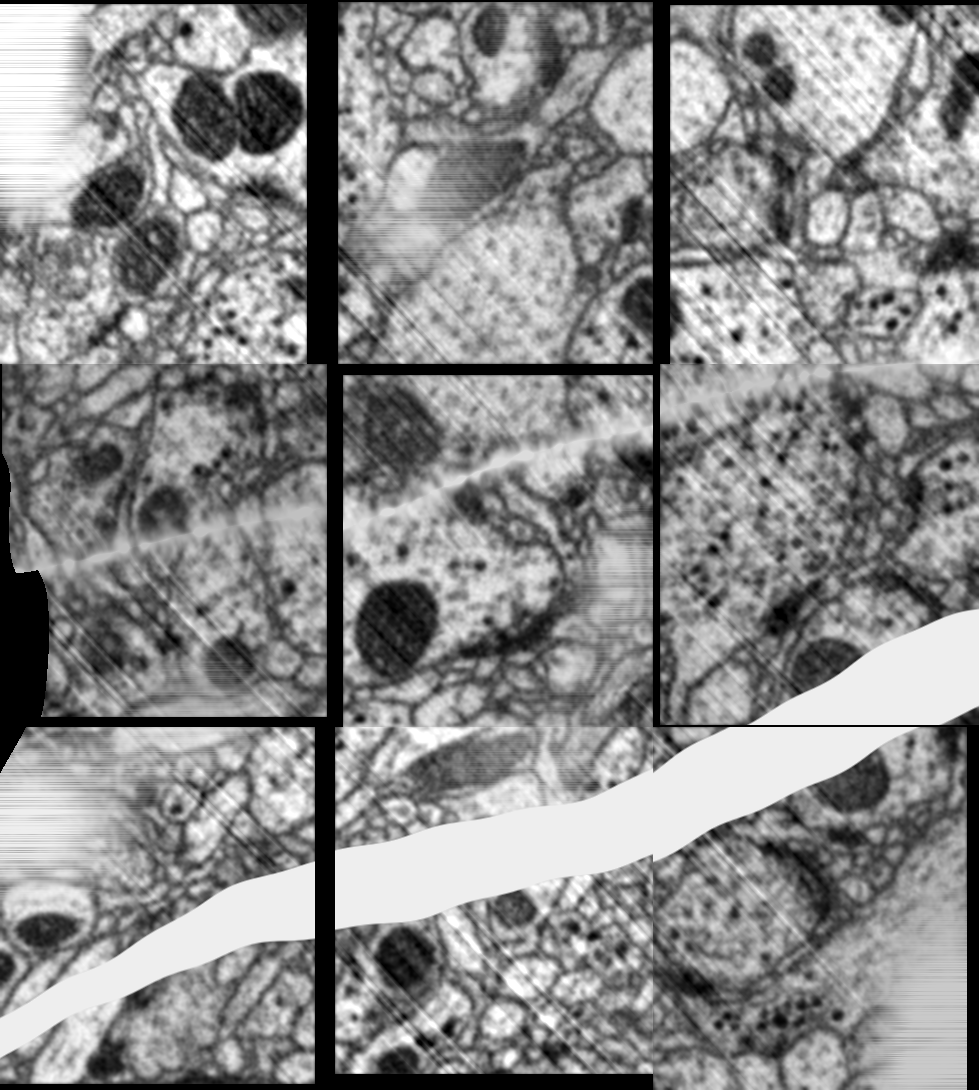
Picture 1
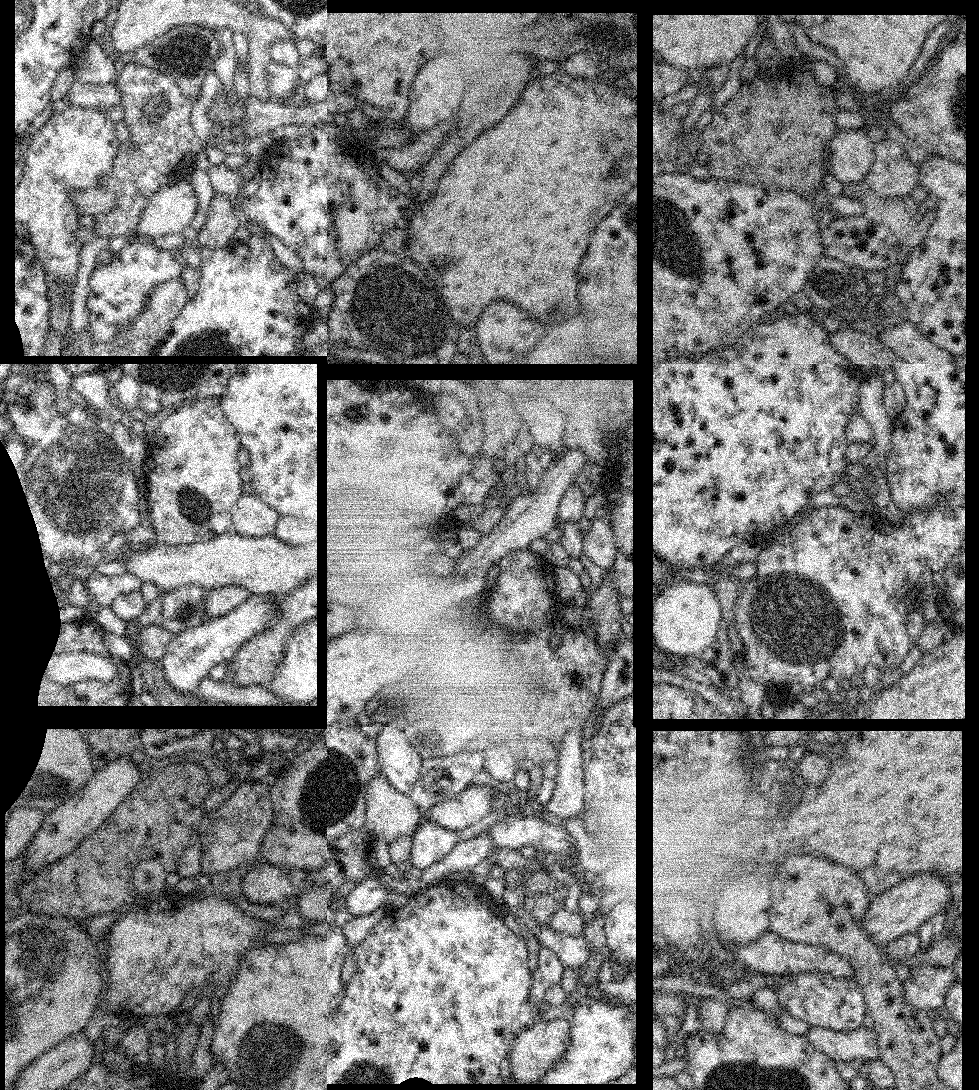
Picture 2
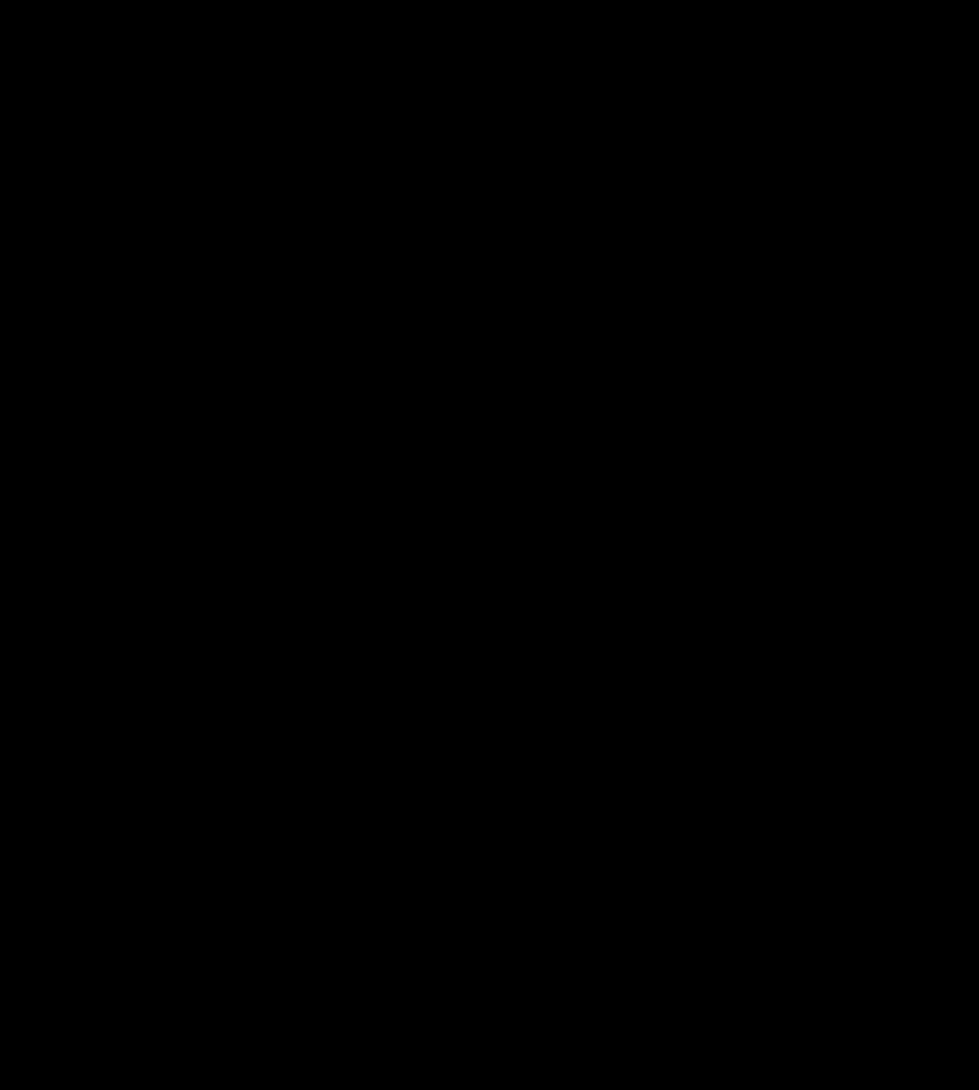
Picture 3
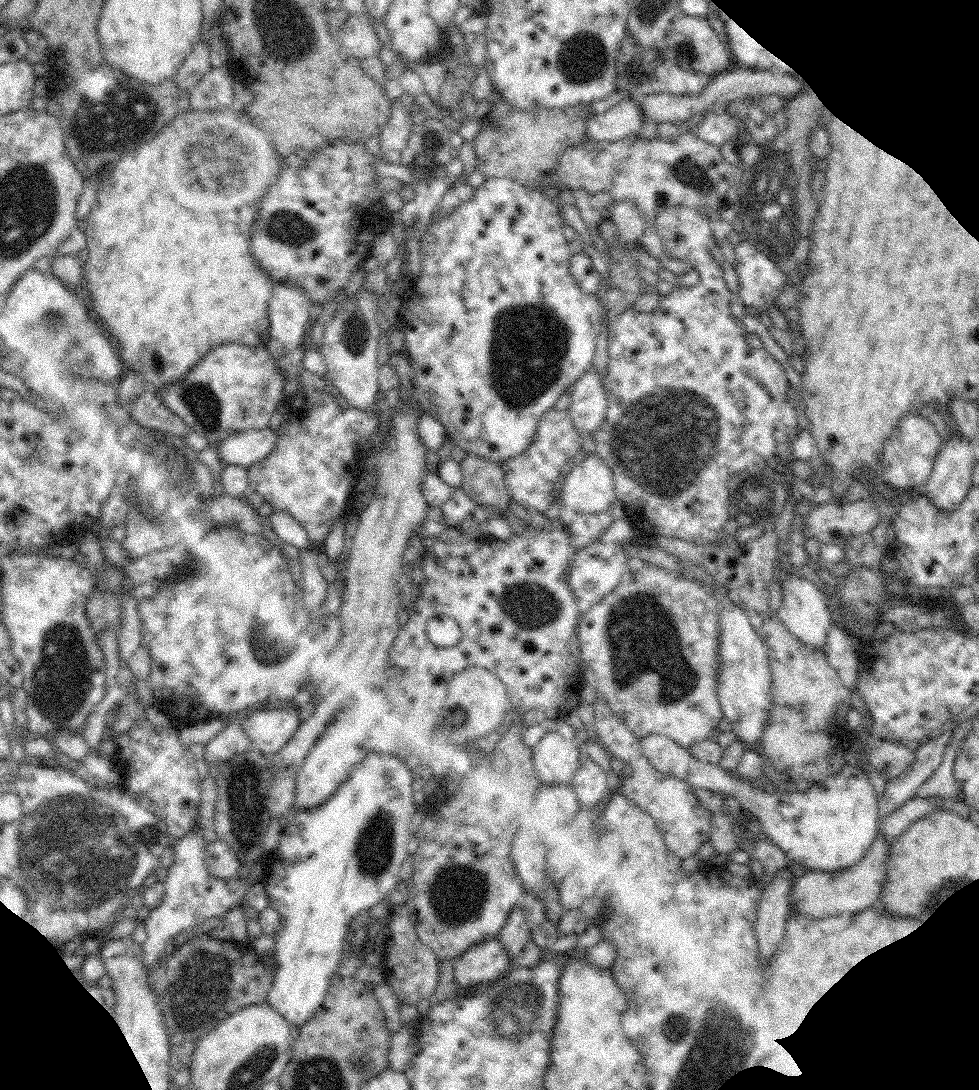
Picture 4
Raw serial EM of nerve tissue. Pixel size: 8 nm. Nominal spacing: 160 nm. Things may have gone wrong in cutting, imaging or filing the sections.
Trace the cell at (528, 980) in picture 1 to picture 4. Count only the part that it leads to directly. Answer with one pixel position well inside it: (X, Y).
(556, 759)

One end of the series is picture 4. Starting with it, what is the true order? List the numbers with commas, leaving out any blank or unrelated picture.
4, 2, 1

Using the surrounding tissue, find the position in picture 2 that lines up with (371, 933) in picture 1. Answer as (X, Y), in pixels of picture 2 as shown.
(310, 771)

